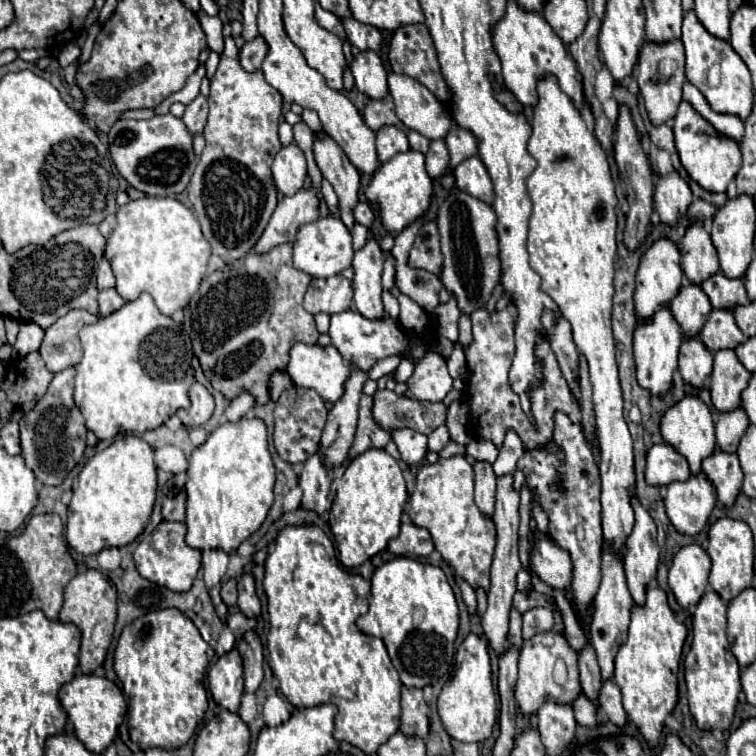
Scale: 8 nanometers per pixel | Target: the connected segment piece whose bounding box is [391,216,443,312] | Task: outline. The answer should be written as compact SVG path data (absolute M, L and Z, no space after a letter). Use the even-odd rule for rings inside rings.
M422 216L399 233L391 254L395 258L395 286L405 296L415 300L425 312L433 312L433 308L439 304L439 290L443 288L439 278L427 270L409 266L409 250L424 223L423 220Z

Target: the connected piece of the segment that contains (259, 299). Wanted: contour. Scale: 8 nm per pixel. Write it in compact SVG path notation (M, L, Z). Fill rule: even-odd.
M293 244L275 246L265 256L247 254L239 264L227 264L203 278L197 306L193 308L189 320L183 322L183 326L189 332L193 352L199 356L203 374L227 400L235 400L243 392L249 392L257 406L265 406L269 402L269 378L273 372L287 368L289 350L297 342L317 342L319 332L315 320L309 312L303 310L303 296L309 282L311 276L293 266Z

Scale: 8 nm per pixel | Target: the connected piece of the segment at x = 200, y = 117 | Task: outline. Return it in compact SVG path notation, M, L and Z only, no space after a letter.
M197 96L191 104L187 104L185 114L183 114L183 122L187 126L187 130L195 136L201 134L207 126L207 116L209 116L209 106L207 106L207 98L205 96Z

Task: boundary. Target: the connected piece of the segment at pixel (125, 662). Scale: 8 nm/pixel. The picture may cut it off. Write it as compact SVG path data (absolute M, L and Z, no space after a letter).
M177 608L149 612L123 628L115 648L113 668L123 684L123 692L129 698L130 739L141 746L141 750L155 746L165 750L177 750L195 734L195 728L203 720L207 710L207 690L203 686L207 664L209 644L201 638L195 624Z

